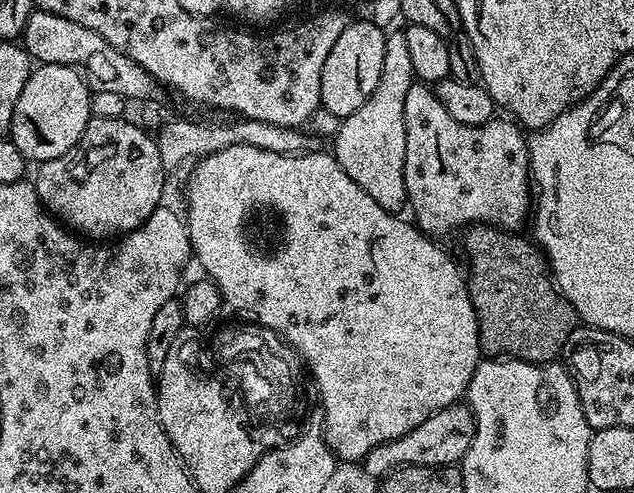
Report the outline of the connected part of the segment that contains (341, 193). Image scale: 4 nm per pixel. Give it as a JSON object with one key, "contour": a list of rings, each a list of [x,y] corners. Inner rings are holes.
{"contour":[[[230,145],[199,160],[191,171],[186,222],[195,262],[200,262],[204,270],[201,272],[220,290],[220,298],[227,310],[229,307],[238,318],[244,319],[240,321],[275,331],[302,356],[310,372],[315,394],[316,391],[320,394],[320,403],[324,406],[324,440],[337,460],[354,458],[356,447],[377,447],[402,437],[410,433],[410,429],[418,429],[418,425],[422,425],[426,417],[438,413],[438,409],[446,409],[451,403],[459,403],[465,398],[470,377],[474,377],[476,366],[482,362],[482,340],[465,272],[461,268],[459,271],[455,261],[436,244],[439,242],[425,235],[415,222],[400,219],[404,217],[382,209],[382,205],[378,205],[378,201],[374,201],[366,189],[350,181],[342,165],[338,165],[335,154],[322,150],[305,155],[287,155],[272,153],[270,149],[258,149],[258,145]]]}

